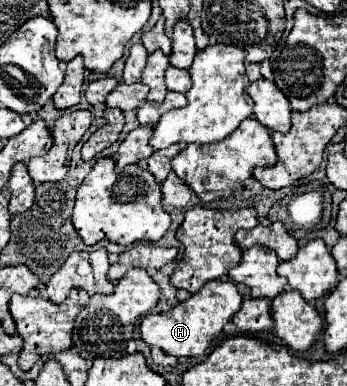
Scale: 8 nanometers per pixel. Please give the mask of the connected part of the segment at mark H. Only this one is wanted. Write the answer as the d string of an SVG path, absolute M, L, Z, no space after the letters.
M209 281L201 287L199 293L175 305L169 313L161 315L149 313L147 317L143 317L139 325L141 339L147 345L159 347L175 357L199 357L209 349L213 337L239 311L239 307L241 307L241 295L233 281Z

